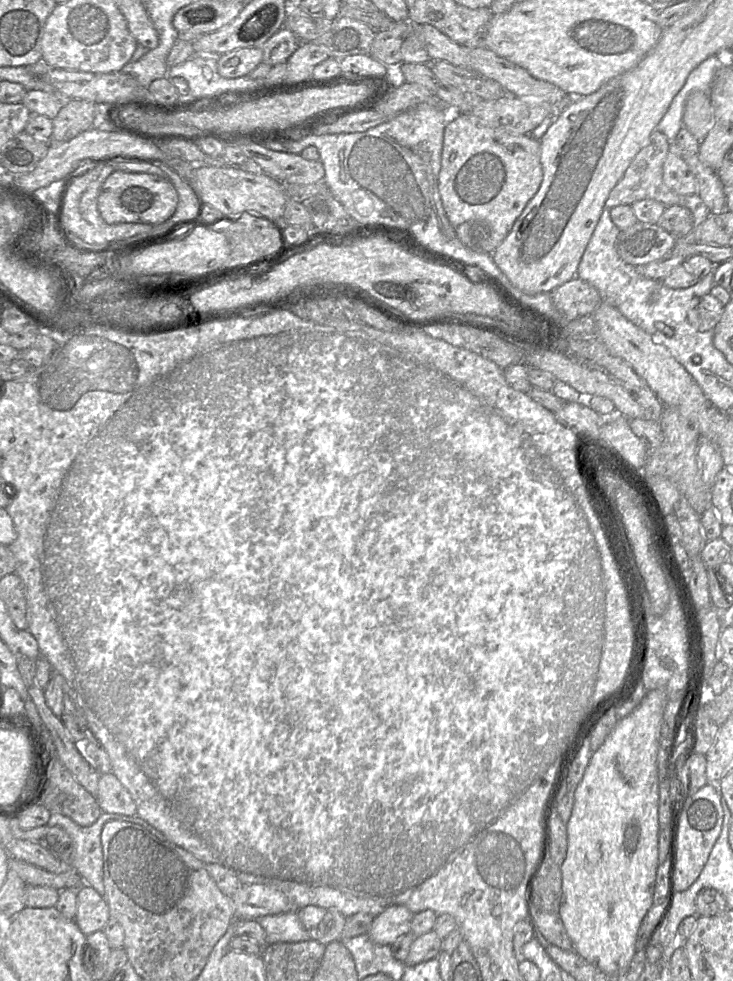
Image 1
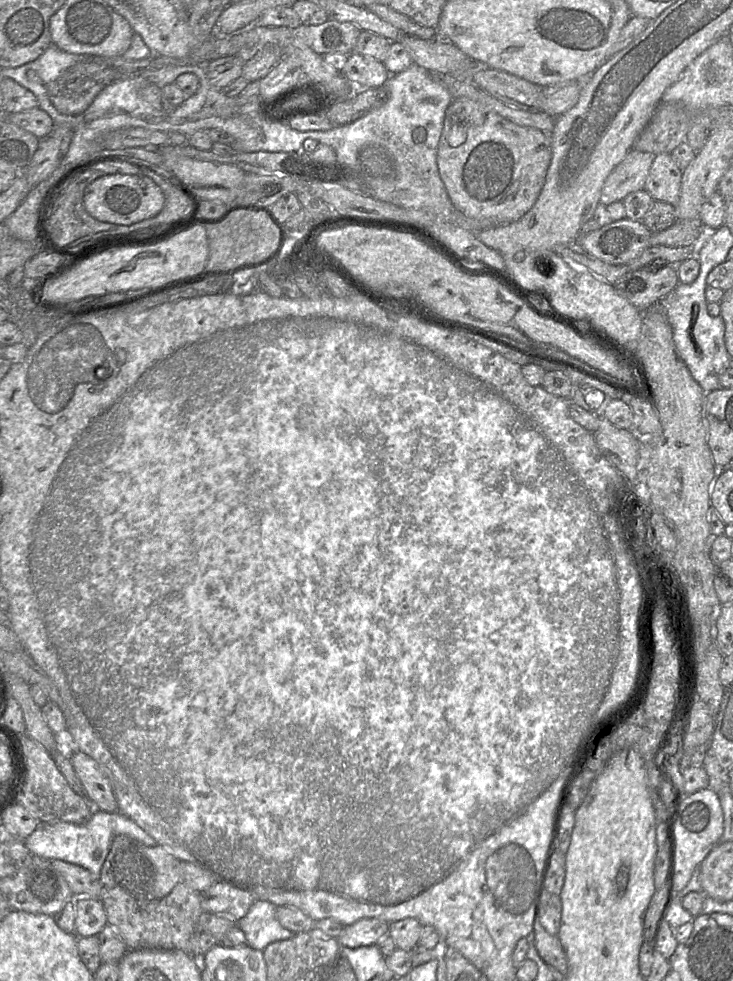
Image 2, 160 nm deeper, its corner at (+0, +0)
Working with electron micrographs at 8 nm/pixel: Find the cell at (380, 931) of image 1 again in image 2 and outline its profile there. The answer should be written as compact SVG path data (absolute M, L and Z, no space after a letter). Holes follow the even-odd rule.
M361 919L352 925L344 927L337 937L340 947L365 947L374 945L377 941L388 934L390 924L376 919Z

